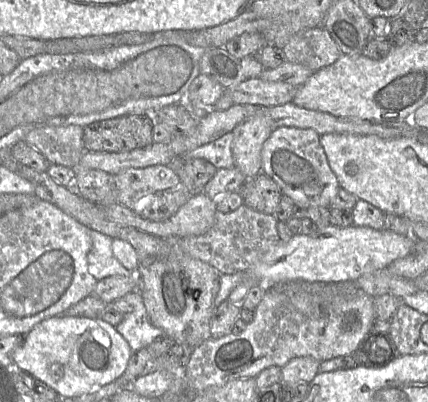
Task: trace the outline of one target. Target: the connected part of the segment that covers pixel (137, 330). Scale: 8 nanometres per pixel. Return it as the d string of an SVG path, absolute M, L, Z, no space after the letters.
M140 303L133 312L125 314L115 329L128 342L133 354L165 336L160 328L150 322L144 303Z

